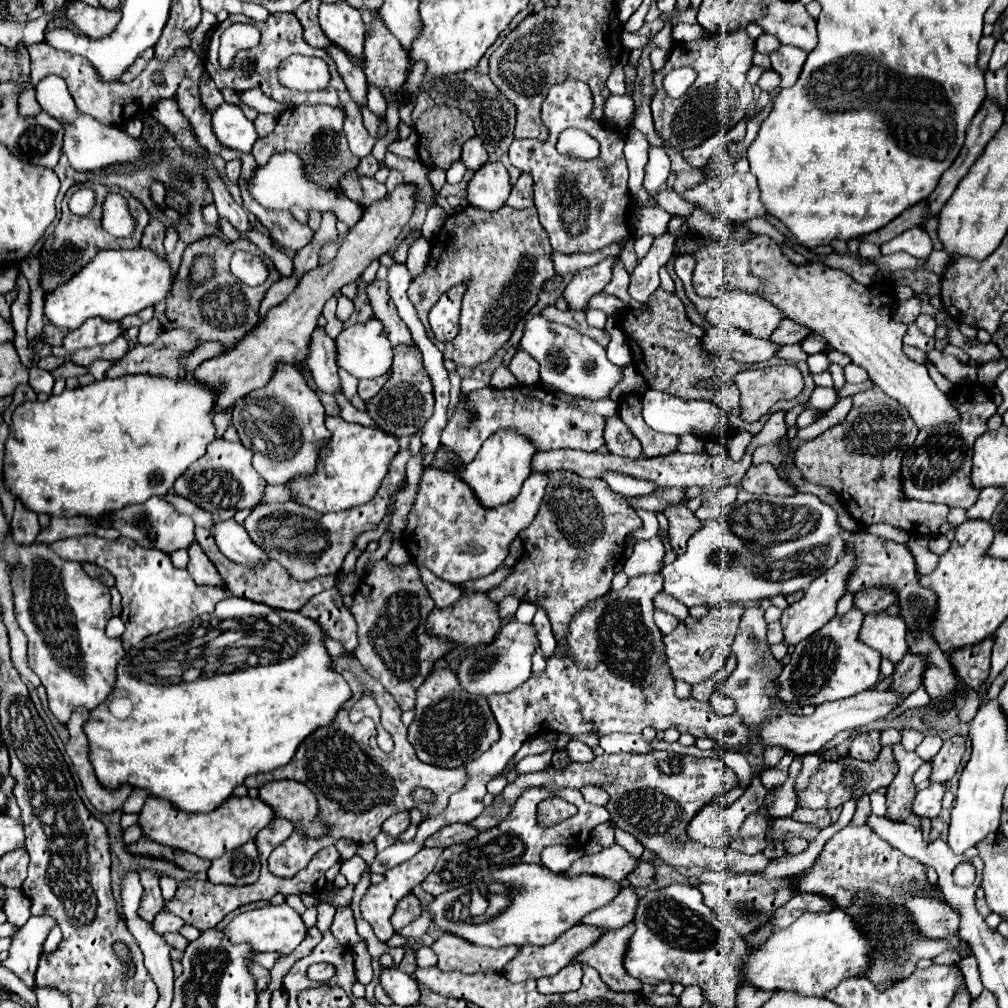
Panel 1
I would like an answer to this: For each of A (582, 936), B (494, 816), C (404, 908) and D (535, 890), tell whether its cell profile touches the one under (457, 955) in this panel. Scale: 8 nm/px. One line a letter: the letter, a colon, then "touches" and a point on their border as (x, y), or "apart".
A: touches (511, 960)
B: apart
C: apart
D: touches (480, 945)

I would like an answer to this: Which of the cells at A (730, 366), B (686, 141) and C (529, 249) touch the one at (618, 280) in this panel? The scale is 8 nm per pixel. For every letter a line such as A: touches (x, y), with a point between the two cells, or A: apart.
A: touches (638, 310)
B: apart
C: apart

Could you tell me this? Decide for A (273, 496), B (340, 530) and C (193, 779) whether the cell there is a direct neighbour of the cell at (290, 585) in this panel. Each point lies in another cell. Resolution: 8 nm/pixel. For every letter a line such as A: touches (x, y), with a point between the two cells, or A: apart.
A: apart
B: touches (294, 578)
C: touches (256, 602)

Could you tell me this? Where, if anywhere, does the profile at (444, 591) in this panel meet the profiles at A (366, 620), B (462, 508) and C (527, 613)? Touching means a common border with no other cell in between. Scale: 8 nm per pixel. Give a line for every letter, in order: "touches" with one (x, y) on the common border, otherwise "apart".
A: touches (425, 586)
B: touches (437, 575)
C: apart

